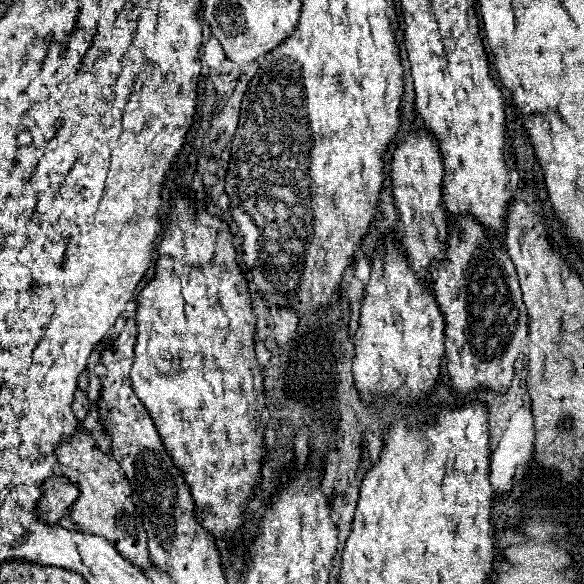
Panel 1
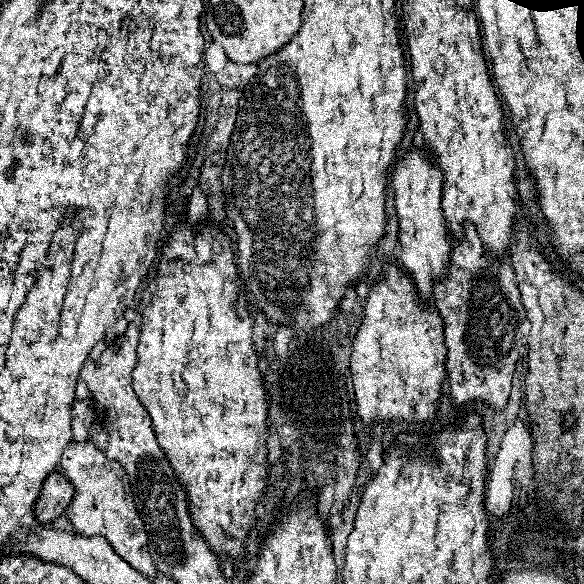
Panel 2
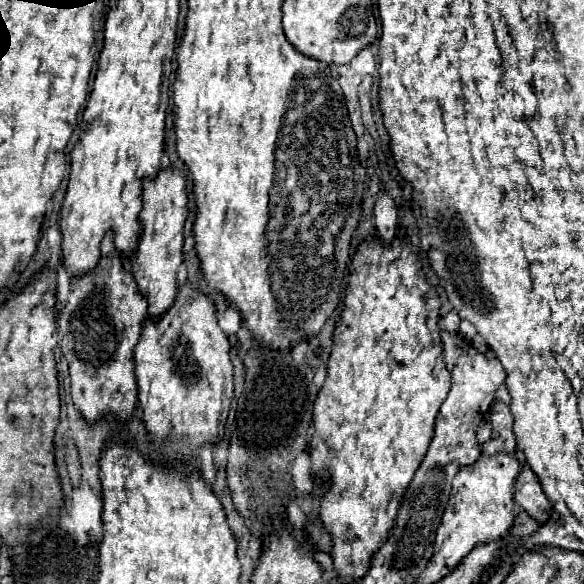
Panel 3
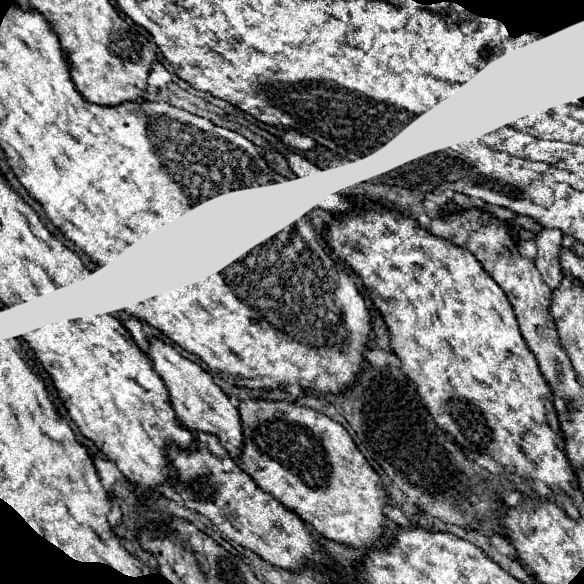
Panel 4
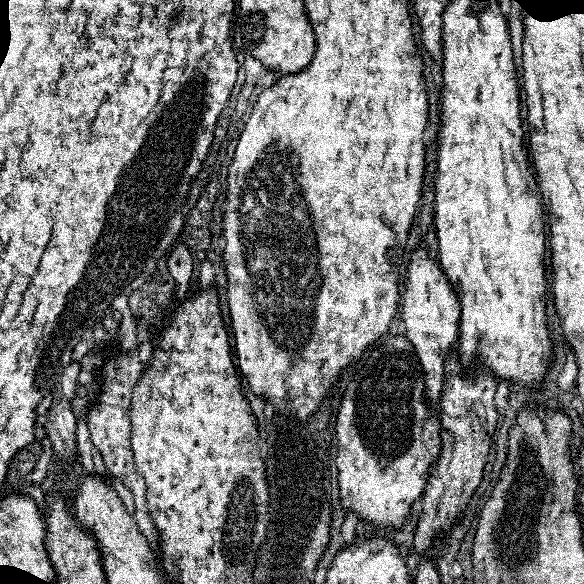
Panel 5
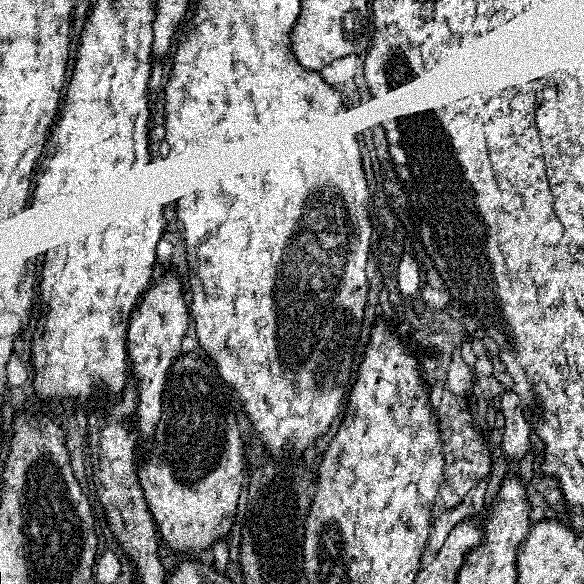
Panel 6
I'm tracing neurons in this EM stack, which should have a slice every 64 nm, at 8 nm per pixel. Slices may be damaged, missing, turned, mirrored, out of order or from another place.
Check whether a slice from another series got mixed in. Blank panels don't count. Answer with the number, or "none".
none

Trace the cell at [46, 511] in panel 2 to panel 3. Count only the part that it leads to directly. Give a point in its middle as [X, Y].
[527, 494]

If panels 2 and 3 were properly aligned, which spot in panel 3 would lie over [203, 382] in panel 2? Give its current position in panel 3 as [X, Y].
[380, 382]

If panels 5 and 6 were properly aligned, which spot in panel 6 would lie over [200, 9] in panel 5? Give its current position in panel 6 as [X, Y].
[404, 7]

